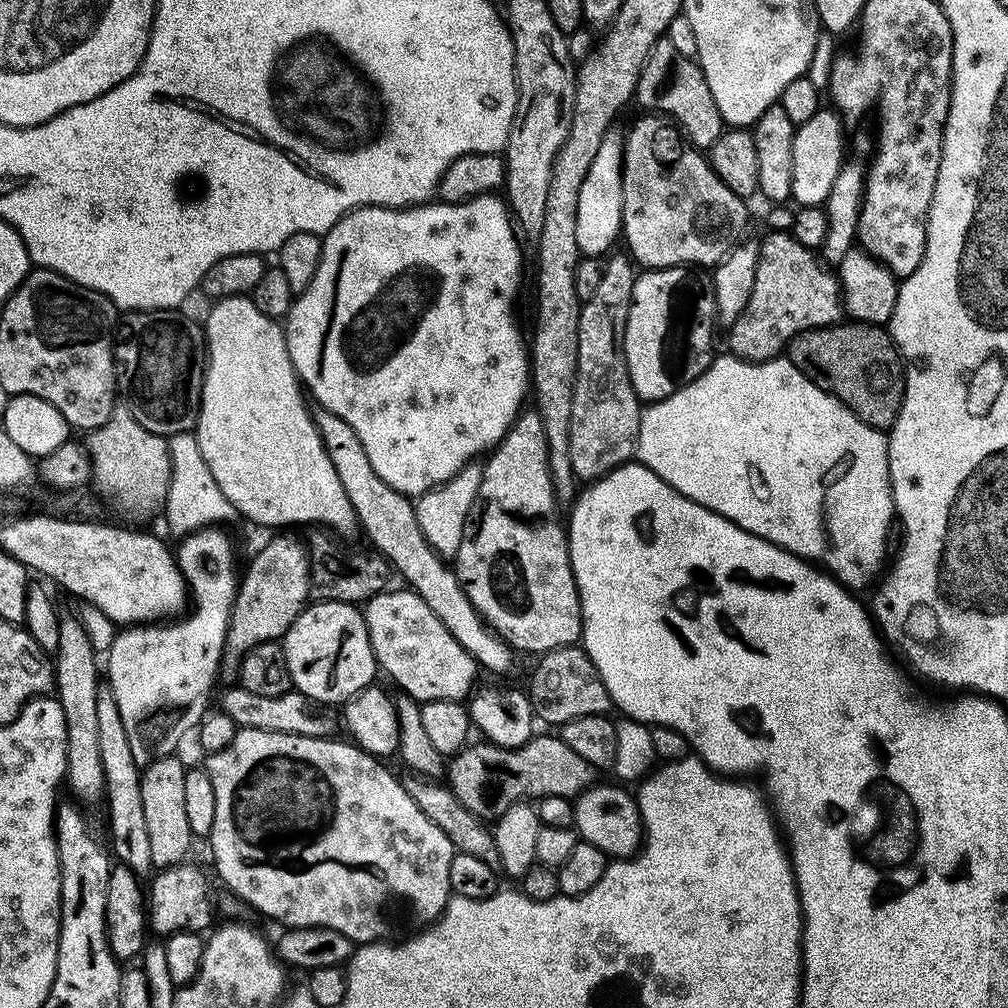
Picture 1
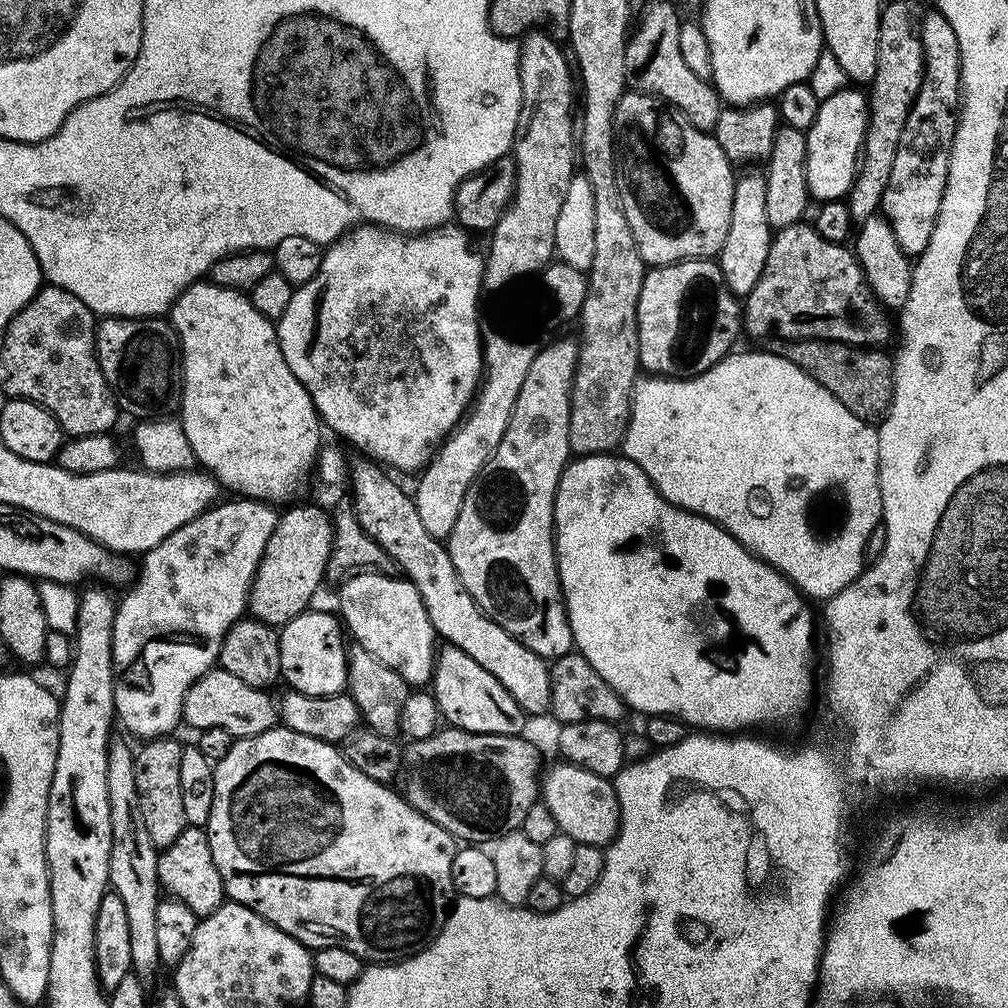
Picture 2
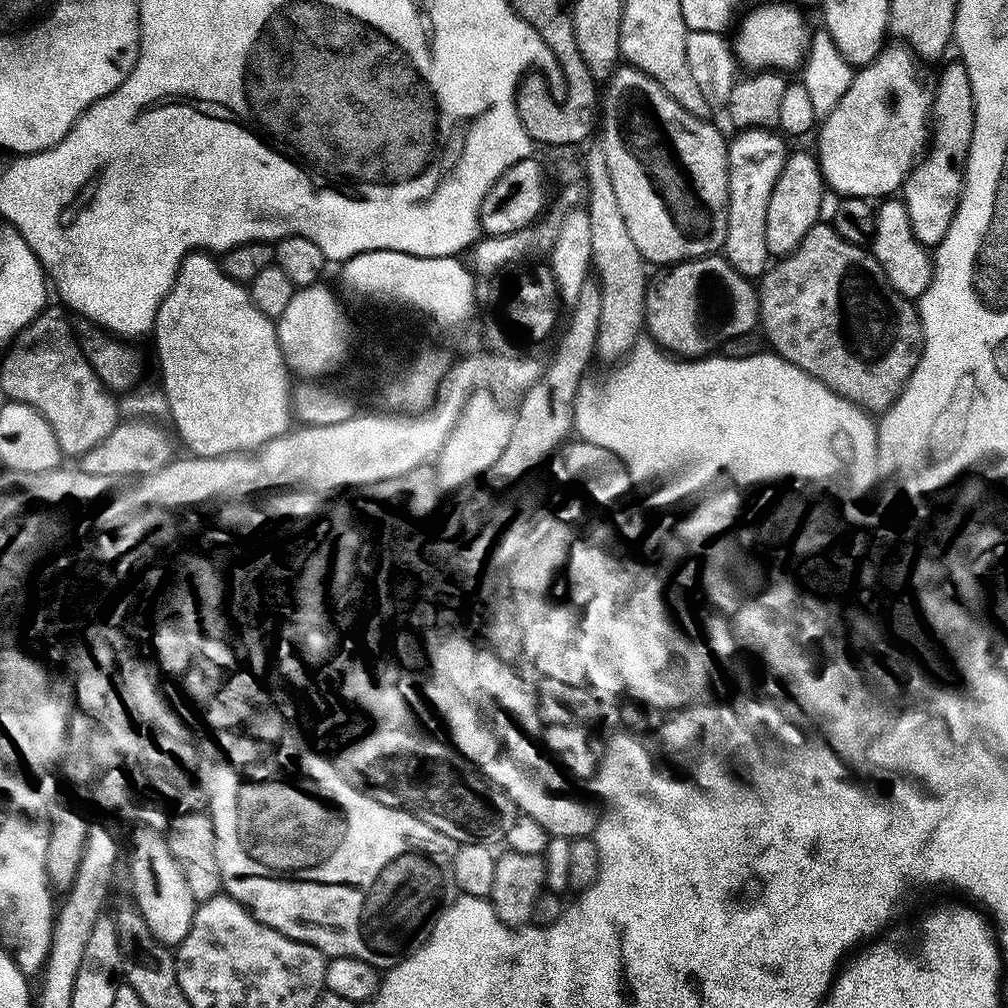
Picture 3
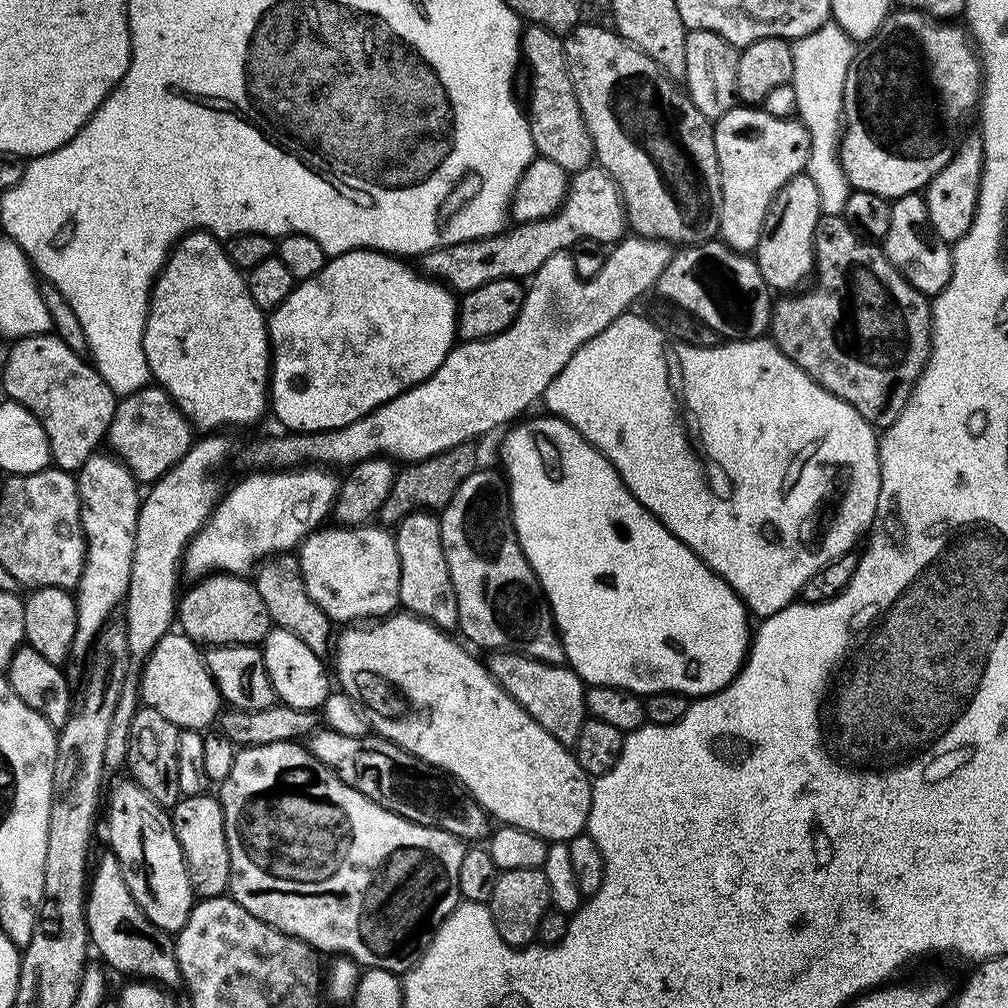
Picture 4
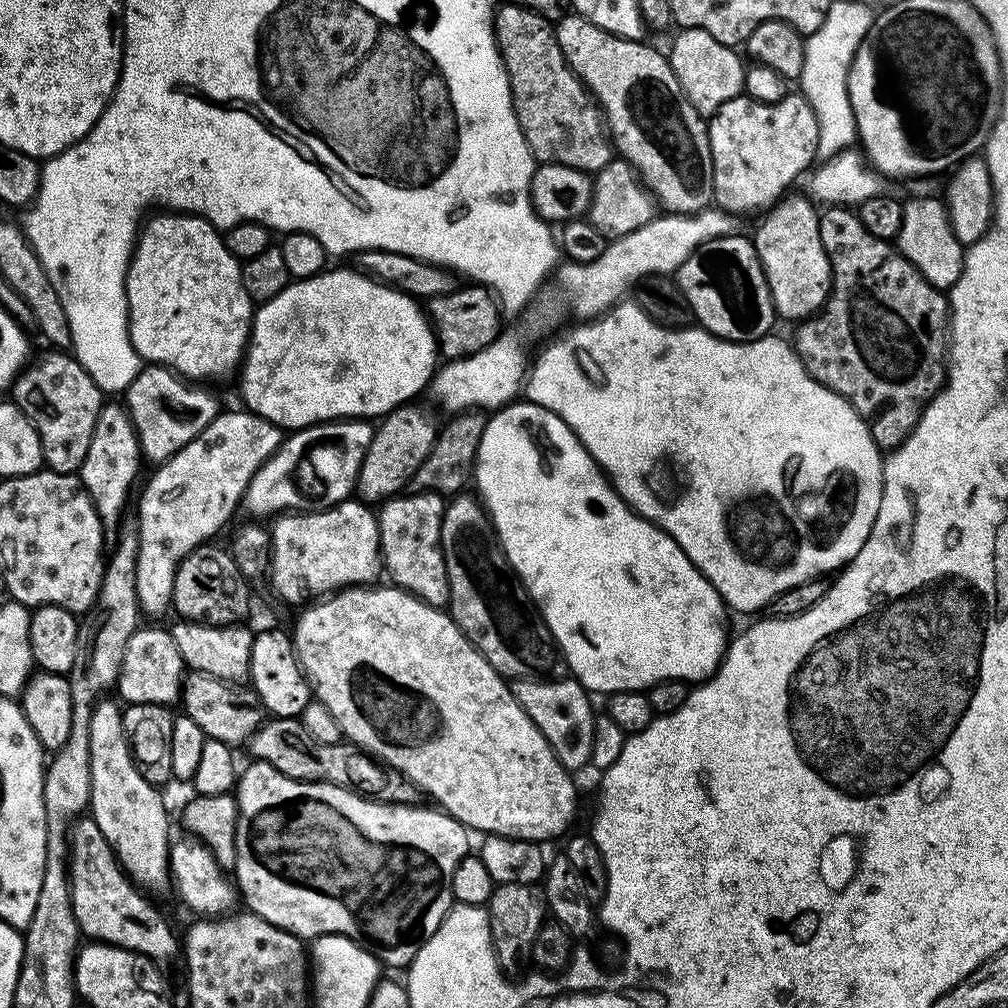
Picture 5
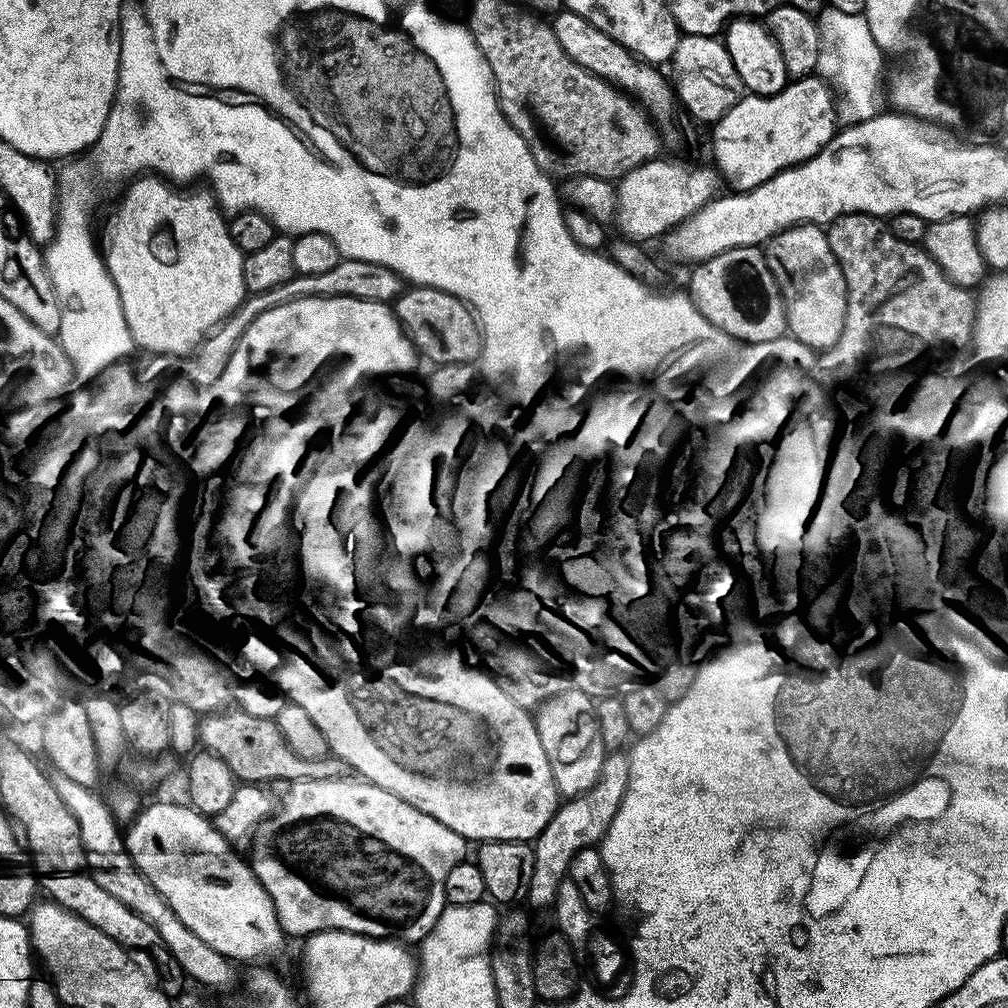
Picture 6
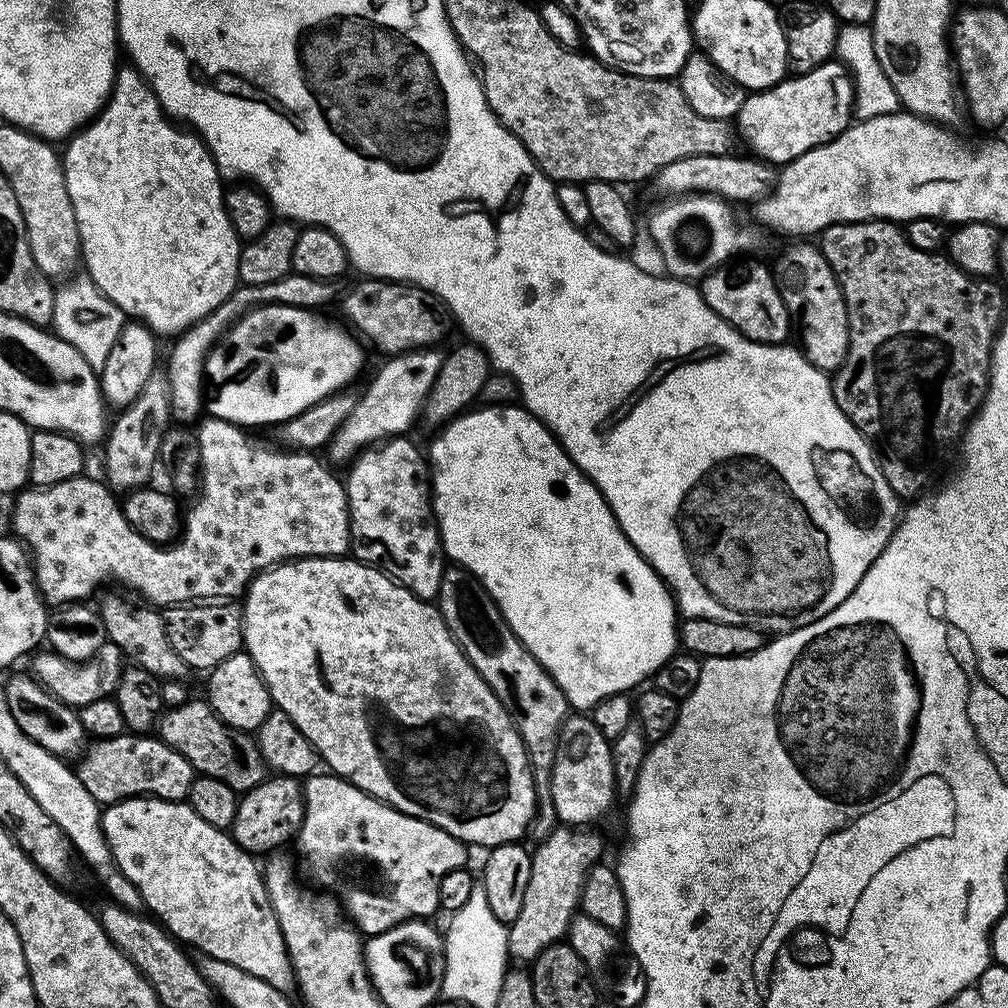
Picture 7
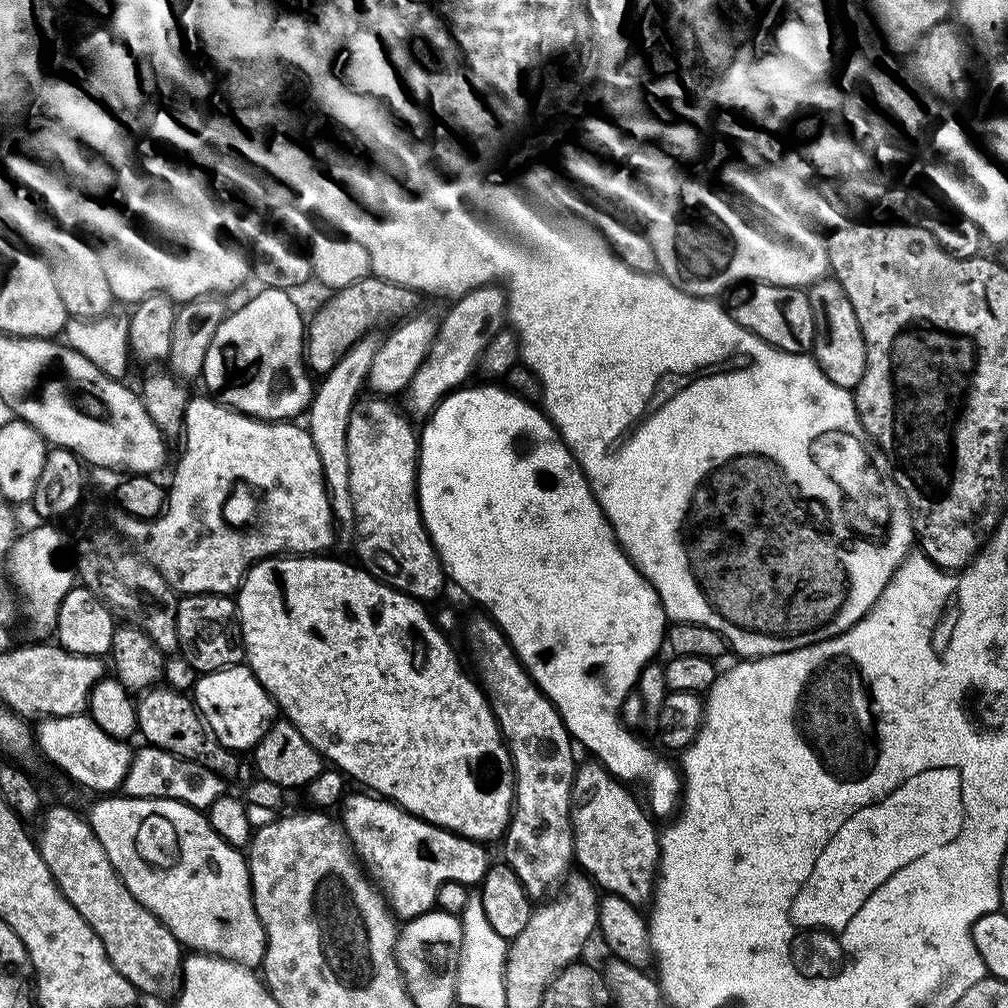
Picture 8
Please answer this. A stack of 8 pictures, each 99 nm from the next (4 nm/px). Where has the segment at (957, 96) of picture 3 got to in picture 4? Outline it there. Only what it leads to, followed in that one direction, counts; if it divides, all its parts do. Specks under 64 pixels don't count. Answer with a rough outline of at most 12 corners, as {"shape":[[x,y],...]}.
{"shape":[[973,130],[922,195],[931,231],[955,242],[972,225],[984,169]]}

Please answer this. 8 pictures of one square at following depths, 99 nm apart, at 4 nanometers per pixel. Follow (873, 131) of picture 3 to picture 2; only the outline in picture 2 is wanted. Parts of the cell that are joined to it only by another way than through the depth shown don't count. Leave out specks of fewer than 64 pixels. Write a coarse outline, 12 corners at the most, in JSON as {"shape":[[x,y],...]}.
{"shape":[[868,96],[821,99],[806,133],[813,201],[844,200],[860,167]]}

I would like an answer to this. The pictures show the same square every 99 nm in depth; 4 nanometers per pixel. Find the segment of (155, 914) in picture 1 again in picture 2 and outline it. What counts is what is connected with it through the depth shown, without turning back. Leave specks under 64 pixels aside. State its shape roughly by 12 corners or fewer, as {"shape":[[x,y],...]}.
{"shape":[[186,827],[156,859],[165,893],[198,917],[225,903],[207,831]]}

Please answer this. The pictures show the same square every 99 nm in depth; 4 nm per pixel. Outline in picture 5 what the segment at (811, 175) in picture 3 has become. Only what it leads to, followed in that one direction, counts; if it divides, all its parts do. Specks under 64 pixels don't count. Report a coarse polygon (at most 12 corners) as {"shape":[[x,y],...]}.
{"shape":[[785,195],[754,243],[777,317],[832,293],[817,205]]}

